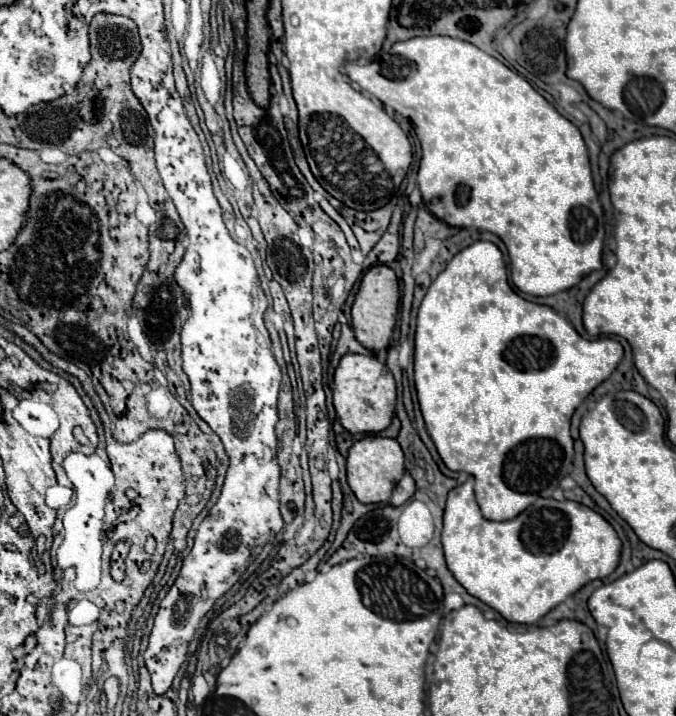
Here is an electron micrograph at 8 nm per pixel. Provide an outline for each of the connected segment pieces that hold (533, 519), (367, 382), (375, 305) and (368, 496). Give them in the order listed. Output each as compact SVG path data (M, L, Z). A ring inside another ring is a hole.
M474 477L470 481L454 487L448 495L444 509L444 529L442 545L448 569L456 581L482 603L496 609L504 619L514 623L536 624L550 609L560 605L566 597L574 595L580 587L594 579L608 577L620 563L622 541L614 527L590 507L576 501L556 501L538 499L526 511L510 521L488 521L480 513L474 499Z
M344 355L334 373L334 407L344 429L350 433L380 433L394 417L396 383L390 369L374 355Z
M376 265L368 269L362 277L360 289L356 293L356 301L352 305L352 329L356 339L370 351L382 351L390 345L392 331L396 325L396 315L398 315L398 301L400 301L398 289L400 287L396 273L388 265Z
M372 435L356 441L346 457L348 485L362 503L386 503L392 495L394 485L404 475L404 453L396 439Z

